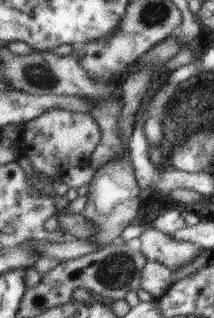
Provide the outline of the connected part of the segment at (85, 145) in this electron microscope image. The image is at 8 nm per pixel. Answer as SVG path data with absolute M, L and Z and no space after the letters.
M60 108L48 110L40 117L30 120L23 126L22 131L26 131L26 137L32 141L25 154L31 161L32 169L49 177L57 173L56 171L66 173L72 166L89 164L91 155L101 140L99 125L92 115Z

